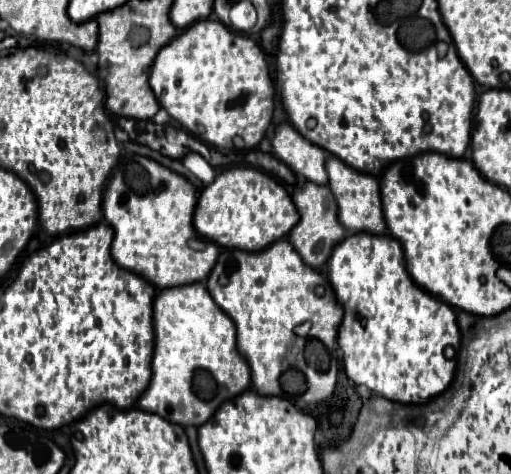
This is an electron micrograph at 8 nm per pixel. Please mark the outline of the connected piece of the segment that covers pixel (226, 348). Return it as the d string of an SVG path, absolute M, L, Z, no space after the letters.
M189 283L179 287L167 287L155 295L153 301L153 329L155 329L155 351L153 351L153 375L149 387L139 397L139 407L165 417L177 425L203 425L215 409L223 403L233 399L235 395L243 393L251 385L251 373L247 361L237 351L235 343L235 325L225 315L215 301L211 299L209 291L201 283Z

